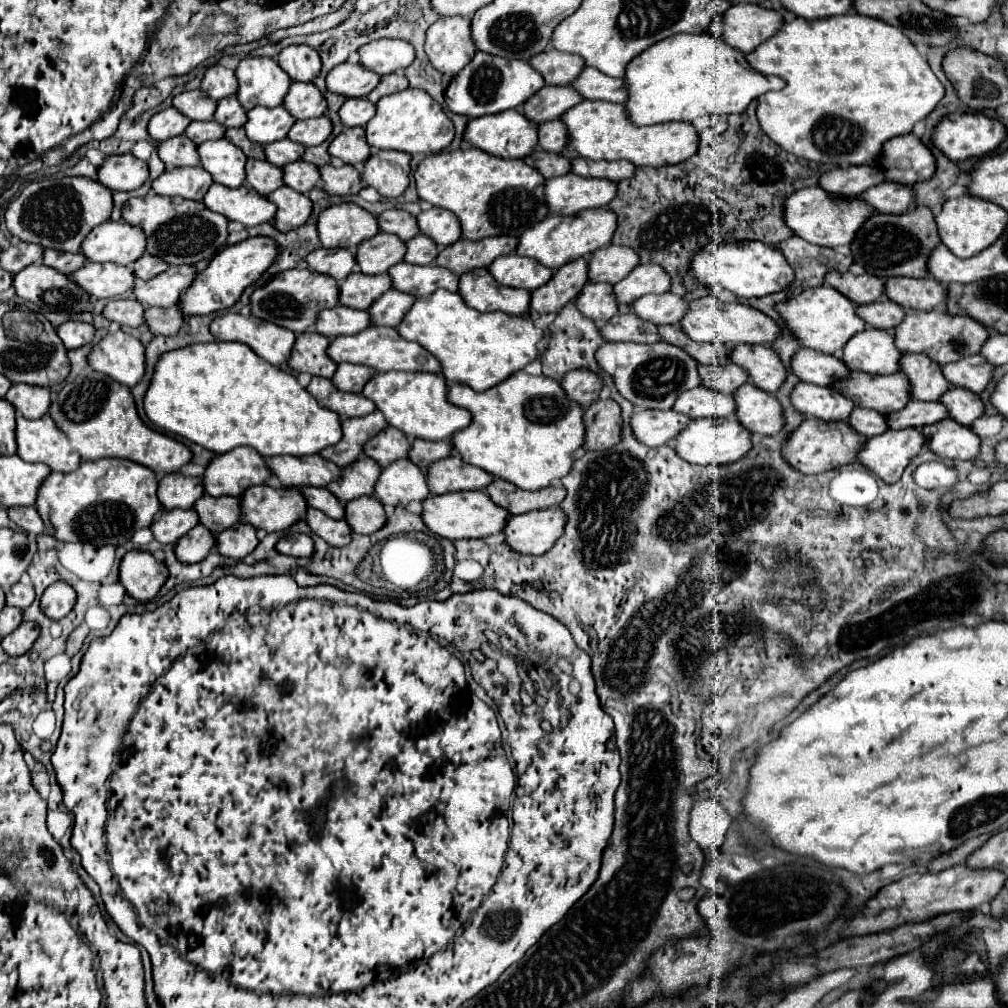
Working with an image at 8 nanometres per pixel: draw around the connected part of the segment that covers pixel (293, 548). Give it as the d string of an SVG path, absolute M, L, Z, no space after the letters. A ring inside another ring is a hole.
M286 533L276 549L284 555L292 555L292 557L310 557L314 553L314 539L310 535L304 533Z

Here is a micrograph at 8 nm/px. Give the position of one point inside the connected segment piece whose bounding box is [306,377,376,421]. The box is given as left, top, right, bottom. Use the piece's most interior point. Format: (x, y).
(347, 405)

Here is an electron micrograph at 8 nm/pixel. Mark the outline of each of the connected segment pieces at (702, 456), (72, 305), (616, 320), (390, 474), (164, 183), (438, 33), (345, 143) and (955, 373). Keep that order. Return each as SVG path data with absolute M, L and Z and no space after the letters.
M734 417L724 419L692 419L692 423L676 437L676 453L682 459L698 465L726 465L734 463L752 449L752 433Z
M32 263L26 269L22 269L20 273L16 273L14 289L22 299L30 301L44 313L60 313L60 315L74 317L78 313L86 313L88 305L90 305L90 295L84 289L80 289L68 275L48 267L44 263Z
M636 313L612 317L602 327L602 337L606 337L606 341L634 341L634 343L660 341L658 325L640 319Z
M408 459L394 461L394 465L382 469L374 495L386 507L406 507L410 501L426 501L430 497L426 471Z
M202 167L170 169L152 181L152 189L158 195L184 197L184 199L194 199L194 201L202 201L210 185L212 185L210 173L206 173L206 169Z
M442 17L426 33L426 55L444 75L458 73L476 53L470 27L472 17Z
M346 127L332 143L330 143L330 155L336 159L342 159L344 163L350 163L358 167L358 163L364 163L370 157L370 145L366 141L364 127Z
M974 355L962 361L942 365L942 373L952 385L966 387L974 393L982 393L988 387L988 383L992 381L994 369L996 367L988 363L982 355Z

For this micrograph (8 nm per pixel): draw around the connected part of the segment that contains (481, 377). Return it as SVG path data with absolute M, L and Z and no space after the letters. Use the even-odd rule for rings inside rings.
M438 289L430 297L418 299L398 325L398 333L436 355L444 367L442 375L446 381L466 383L474 391L486 391L538 359L536 345L546 335L544 329L534 325L530 315L508 315L504 311L480 313L466 307L458 293L446 289Z

